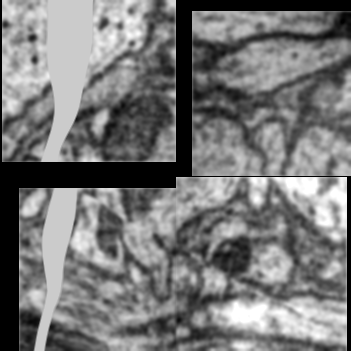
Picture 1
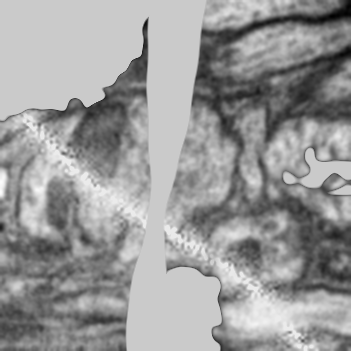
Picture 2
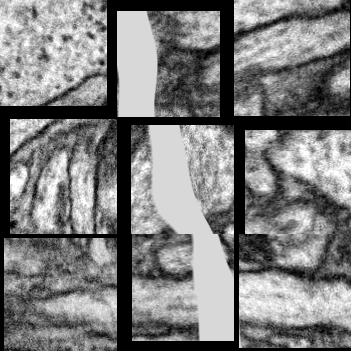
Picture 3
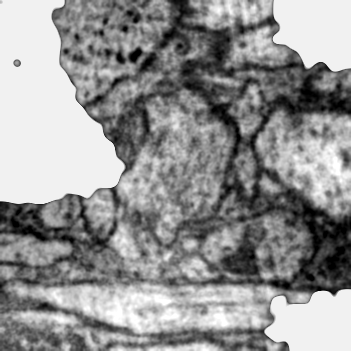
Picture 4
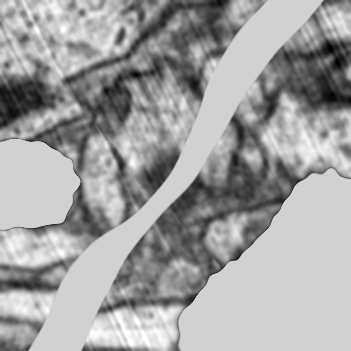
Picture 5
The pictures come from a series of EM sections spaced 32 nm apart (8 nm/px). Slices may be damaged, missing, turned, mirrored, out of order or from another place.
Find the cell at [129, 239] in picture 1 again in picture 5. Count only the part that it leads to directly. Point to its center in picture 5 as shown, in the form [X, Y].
[100, 176]

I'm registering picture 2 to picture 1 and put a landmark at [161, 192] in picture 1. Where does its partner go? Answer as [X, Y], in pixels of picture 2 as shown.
[118, 178]

